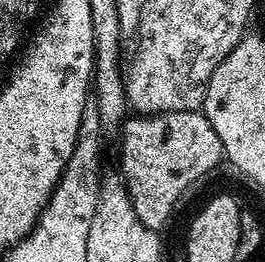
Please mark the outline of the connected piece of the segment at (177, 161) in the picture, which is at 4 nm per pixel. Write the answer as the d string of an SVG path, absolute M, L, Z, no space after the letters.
M163 111L159 115L129 117L121 124L119 134L121 134L119 175L125 184L125 192L129 194L129 200L139 221L143 221L143 225L147 225L155 232L160 232L161 226L168 221L177 198L196 179L201 179L208 171L215 170L217 162L222 162L223 159L219 133L215 133L211 121L207 121L207 117L201 111Z

